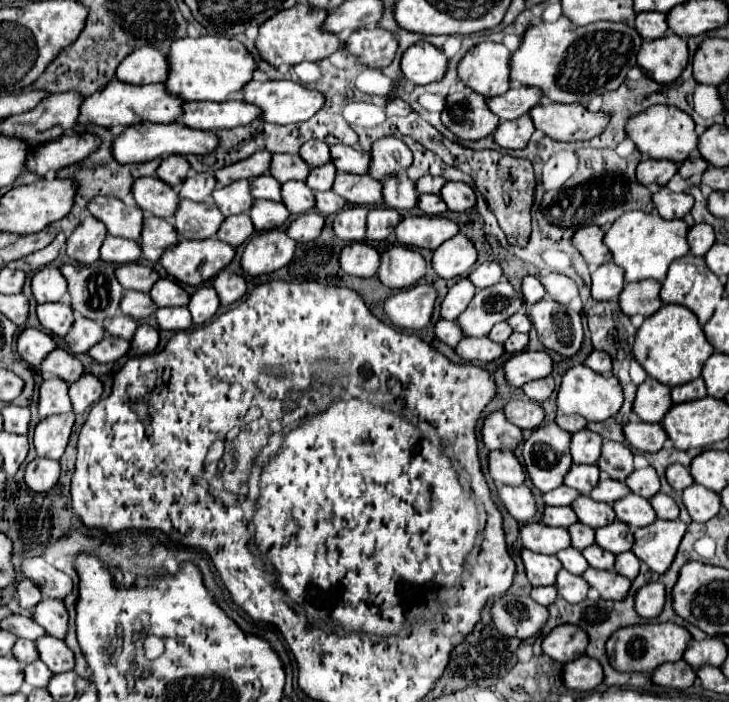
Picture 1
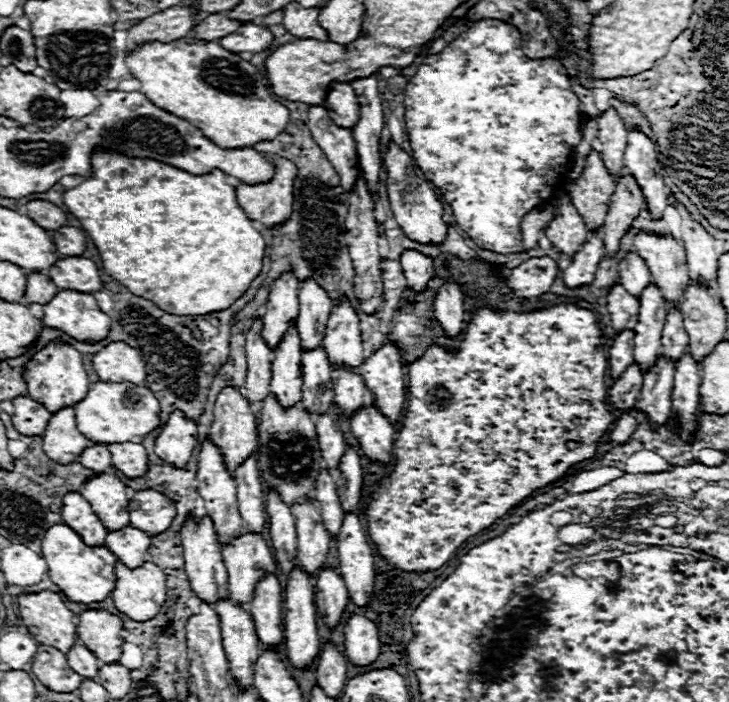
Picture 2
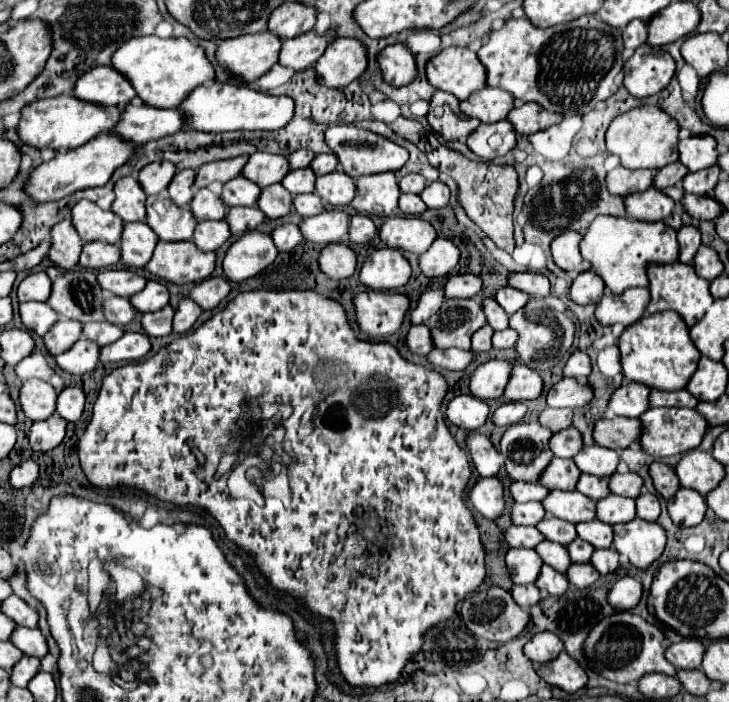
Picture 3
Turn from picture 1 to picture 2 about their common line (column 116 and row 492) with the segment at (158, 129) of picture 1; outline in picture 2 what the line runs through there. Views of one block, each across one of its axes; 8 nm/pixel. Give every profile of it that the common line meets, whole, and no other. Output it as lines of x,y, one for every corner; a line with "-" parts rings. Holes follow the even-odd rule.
152,488
138,490
130,500
128,510
130,510
130,524
144,530
150,536
168,530
176,516
174,502

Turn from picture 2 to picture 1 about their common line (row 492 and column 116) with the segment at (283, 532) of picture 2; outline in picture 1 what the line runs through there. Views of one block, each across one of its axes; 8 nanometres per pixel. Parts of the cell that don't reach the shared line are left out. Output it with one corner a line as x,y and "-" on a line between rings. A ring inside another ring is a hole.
122,264
116,268
116,278
126,290
138,290
138,292
150,292
154,282
160,278
158,272
144,264

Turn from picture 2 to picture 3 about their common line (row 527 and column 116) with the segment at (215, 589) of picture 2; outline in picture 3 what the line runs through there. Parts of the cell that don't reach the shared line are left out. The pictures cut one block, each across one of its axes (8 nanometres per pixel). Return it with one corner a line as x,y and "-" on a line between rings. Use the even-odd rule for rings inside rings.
124,176
114,186
116,200
112,204
112,210
124,220
124,222
136,222
146,218
146,194
138,180
134,176

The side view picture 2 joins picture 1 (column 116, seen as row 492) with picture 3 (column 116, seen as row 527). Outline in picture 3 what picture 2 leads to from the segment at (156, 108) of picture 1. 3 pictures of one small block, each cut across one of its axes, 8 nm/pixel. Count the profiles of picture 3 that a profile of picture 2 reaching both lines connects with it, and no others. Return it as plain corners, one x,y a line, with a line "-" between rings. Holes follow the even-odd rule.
56,96
38,100
22,110
18,122
18,134
22,142
36,148
52,148
52,150
70,150
86,144
98,134
112,132
122,116
124,106
102,108
100,104
86,104
86,100
76,100
74,96

